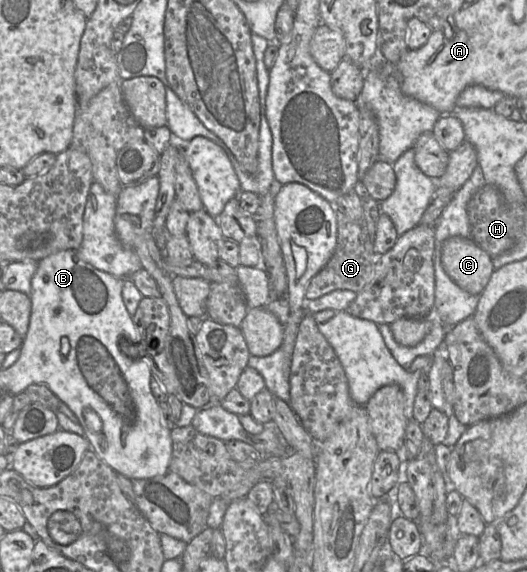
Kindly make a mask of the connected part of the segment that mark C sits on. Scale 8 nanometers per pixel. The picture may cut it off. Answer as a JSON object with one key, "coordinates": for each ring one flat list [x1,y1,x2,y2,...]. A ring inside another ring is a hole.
{"coordinates":[[452,236,441,248,442,265,464,291,480,296,495,270,492,257,471,238]]}

